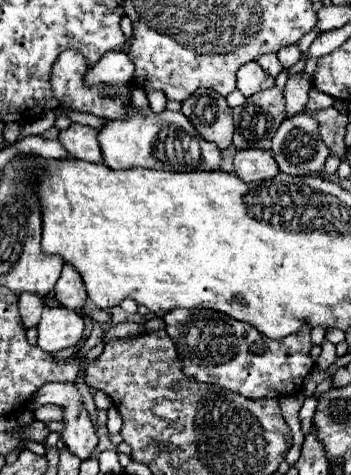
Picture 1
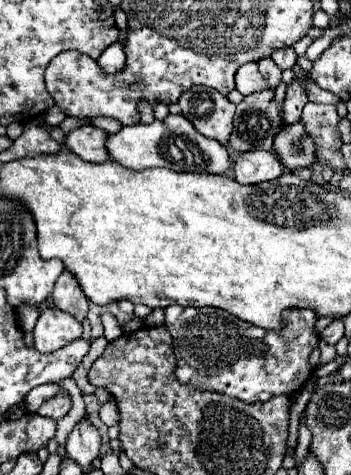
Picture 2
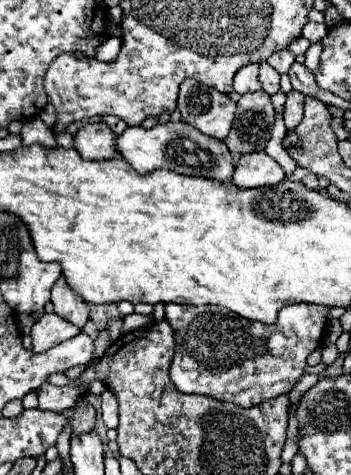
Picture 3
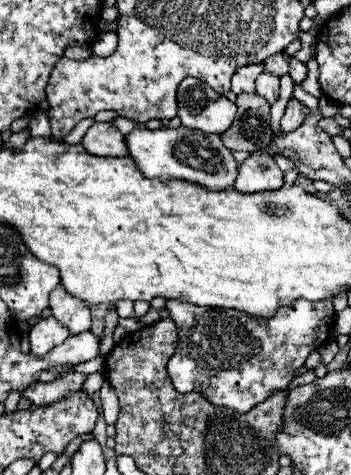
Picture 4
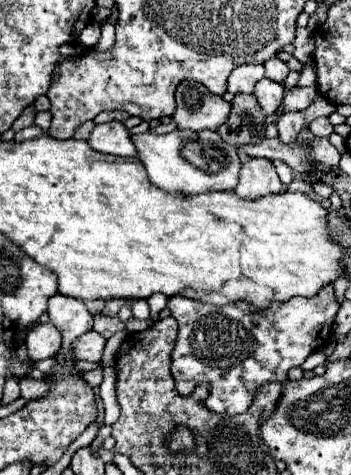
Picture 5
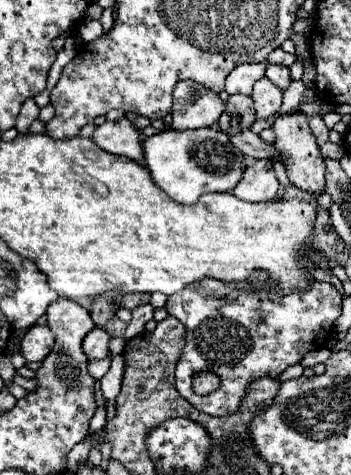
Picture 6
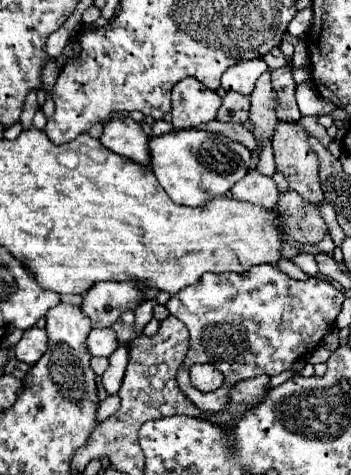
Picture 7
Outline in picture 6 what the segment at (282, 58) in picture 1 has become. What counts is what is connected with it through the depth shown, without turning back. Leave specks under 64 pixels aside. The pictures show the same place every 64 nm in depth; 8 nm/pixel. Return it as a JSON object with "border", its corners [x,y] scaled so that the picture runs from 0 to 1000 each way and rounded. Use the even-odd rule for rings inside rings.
{"border":[[[764,135],[758,139],[758,160],[798,185],[798,189],[821,189],[832,164],[826,164],[826,147],[815,139],[792,139],[792,135]]]}

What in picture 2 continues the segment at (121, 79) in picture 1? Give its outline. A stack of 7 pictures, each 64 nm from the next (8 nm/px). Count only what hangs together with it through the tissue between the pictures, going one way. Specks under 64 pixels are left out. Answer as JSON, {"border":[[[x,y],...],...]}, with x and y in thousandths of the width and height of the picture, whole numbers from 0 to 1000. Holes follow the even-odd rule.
{"border":[[[330,88],[330,93],[313,93],[313,101],[302,101],[302,105],[285,114],[279,135],[285,135],[308,156],[319,156],[319,152],[342,152],[342,147],[353,143],[353,126],[359,126],[359,118],[353,118],[348,93]]]}

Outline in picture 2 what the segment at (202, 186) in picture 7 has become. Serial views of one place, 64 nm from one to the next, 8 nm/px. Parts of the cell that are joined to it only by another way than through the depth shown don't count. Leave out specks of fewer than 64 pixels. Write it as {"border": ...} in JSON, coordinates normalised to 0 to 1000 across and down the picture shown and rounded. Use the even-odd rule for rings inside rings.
{"border":[[[479,244],[467,257],[439,253],[433,261],[348,265],[336,282],[313,282],[302,295],[313,333],[365,349],[376,358],[422,358],[439,349],[484,354],[501,362],[587,362],[587,366],[644,366],[655,354],[655,328],[644,307],[621,295],[575,286],[530,248]],[[507,286],[507,291],[496,291]],[[519,286],[519,291],[513,291]],[[513,295],[513,299],[501,299]]]}

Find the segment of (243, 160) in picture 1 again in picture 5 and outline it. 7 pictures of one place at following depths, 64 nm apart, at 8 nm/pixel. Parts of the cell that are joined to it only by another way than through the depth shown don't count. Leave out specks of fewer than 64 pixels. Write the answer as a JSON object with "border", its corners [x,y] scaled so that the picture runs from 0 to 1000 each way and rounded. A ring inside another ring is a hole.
{"border":[[[712,333],[684,358],[672,408],[695,421],[729,421],[758,408],[798,408],[809,400],[781,345],[758,333]]]}

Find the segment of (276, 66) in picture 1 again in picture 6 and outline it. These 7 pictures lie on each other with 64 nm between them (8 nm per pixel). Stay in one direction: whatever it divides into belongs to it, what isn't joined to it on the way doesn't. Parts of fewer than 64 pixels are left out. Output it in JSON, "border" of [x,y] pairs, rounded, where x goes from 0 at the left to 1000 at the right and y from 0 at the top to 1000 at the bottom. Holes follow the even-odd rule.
{"border":[[[752,160],[752,164],[741,164],[741,168],[724,177],[718,211],[724,211],[729,248],[735,248],[735,253],[764,253],[764,248],[786,244],[792,227],[803,223],[803,194],[798,194],[798,185],[786,185],[786,181]]]}

